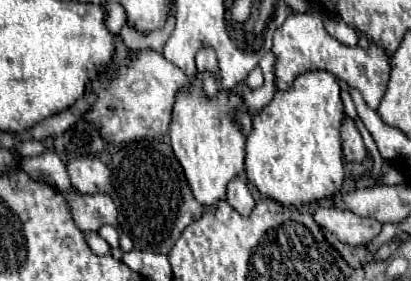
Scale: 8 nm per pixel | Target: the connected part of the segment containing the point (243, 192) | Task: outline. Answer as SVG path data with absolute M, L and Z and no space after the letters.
M235 177L235 179L231 179L231 181L227 183L227 203L229 203L235 211L239 211L241 215L249 215L249 213L253 211L255 201L253 201L253 195L251 195L251 191L247 189L247 183L245 183L243 179Z

